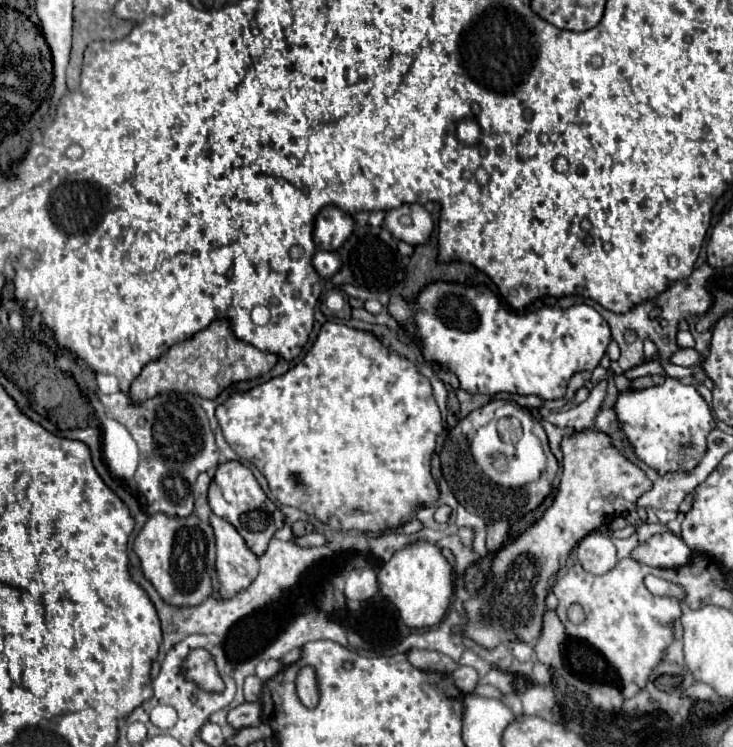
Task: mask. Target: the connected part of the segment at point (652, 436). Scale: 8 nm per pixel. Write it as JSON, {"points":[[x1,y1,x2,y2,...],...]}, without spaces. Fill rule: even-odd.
{"points":[[665,376,661,386,619,392,613,410,627,442,635,450,635,456,661,476,679,470,691,472,707,452,707,436,717,426,711,406,695,386,681,384,671,376]]}

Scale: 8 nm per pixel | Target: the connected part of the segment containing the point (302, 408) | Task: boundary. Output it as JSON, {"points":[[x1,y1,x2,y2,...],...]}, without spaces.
{"points":[[325,322,311,352,297,364,293,366,287,374,279,378,271,378,269,382,253,388,251,392,245,394,235,394,231,396,225,404,217,406,217,422,219,428,231,446,235,454,239,454,243,460,249,460,259,468,259,472,267,478,271,494,285,506,293,506,303,510,305,514,317,518,323,524,329,524,331,528,339,532,349,532,357,530,363,534,379,534,379,532,395,532,403,520,407,520,411,514,415,514,423,506,433,506,439,500,439,486,431,476,431,454,437,444,437,436,443,432,441,426,441,412,437,408,437,402,433,398,433,390,429,380,417,372,417,368,401,358,399,354,391,352,385,348,373,334,361,332,355,328,347,328,337,322]]}

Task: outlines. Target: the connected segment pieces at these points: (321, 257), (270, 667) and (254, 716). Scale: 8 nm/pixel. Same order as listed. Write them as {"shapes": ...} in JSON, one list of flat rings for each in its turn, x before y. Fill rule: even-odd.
{"shapes":[[[317,252,315,254,315,258,313,258,313,266,315,266,315,270,323,276,323,278,331,278,333,274,337,274,339,272,339,266,341,266,341,262,339,262,339,256,337,254,333,254,333,252]],[[267,660,267,662,261,662,261,664,257,666,257,676,259,676,263,682,267,682,267,680,273,678,279,670,281,670,281,662]],[[243,702,243,704,235,706,227,714,227,722,235,730,245,728,245,726,259,726,261,724,261,704,259,702]]]}

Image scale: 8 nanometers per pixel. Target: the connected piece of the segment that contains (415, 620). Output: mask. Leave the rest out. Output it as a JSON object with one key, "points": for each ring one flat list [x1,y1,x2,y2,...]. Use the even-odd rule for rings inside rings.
{"points":[[419,542,395,552,393,558,379,568,377,582,381,594,399,610,405,626,427,628,435,626,447,612,449,600,453,596,451,572,451,564,443,558,441,550,435,544]]}

